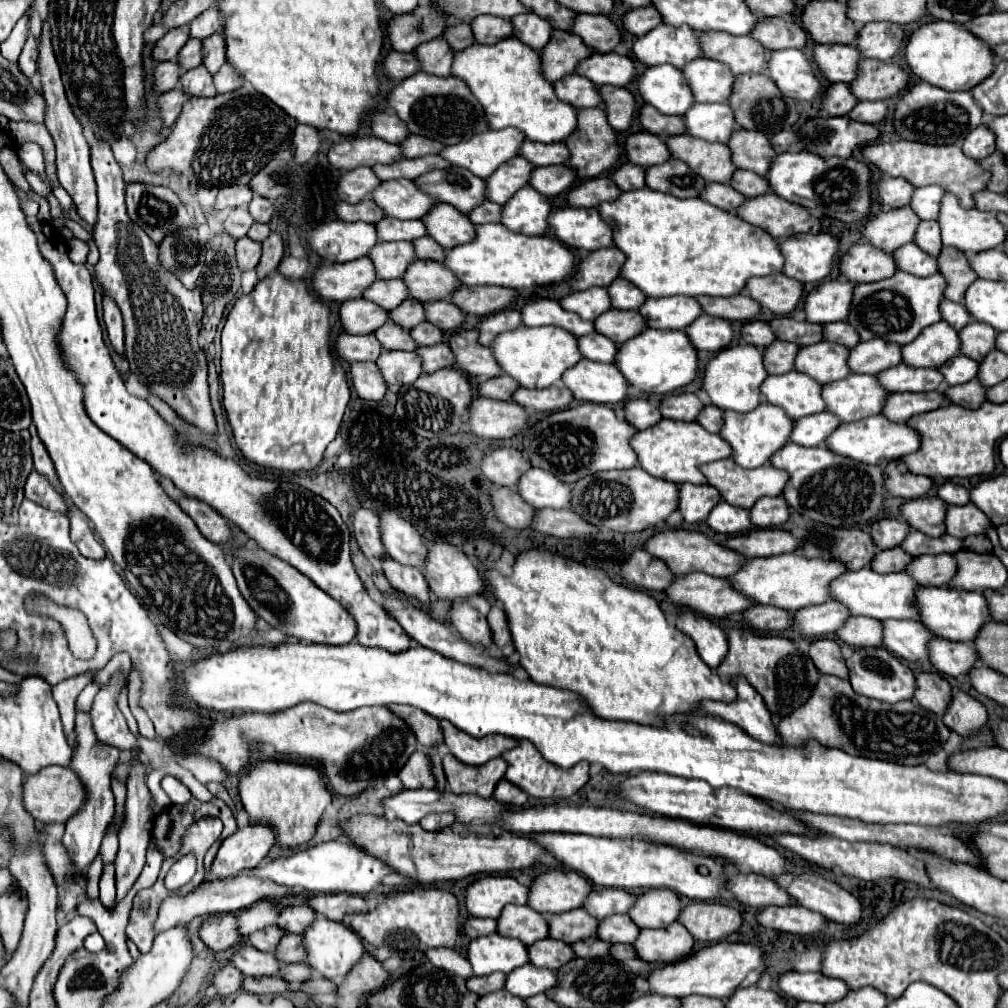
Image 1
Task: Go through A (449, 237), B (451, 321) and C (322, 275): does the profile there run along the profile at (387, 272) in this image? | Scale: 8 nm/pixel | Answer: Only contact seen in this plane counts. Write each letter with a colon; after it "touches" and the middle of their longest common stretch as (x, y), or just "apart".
A: apart
B: apart
C: touches (373, 266)

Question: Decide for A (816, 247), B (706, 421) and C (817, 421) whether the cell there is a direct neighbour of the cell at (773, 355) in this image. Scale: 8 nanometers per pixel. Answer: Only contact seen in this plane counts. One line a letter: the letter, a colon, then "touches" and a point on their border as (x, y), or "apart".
A: apart
B: apart
C: apart

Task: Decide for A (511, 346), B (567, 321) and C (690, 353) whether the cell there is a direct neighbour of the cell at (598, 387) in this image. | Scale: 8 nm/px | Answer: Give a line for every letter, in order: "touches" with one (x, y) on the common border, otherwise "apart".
A: touches (568, 369)
B: apart
C: touches (623, 375)

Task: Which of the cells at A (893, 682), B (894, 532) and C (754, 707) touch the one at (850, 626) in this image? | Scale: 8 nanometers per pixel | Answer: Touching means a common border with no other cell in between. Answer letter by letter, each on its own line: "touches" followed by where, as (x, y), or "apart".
A: touches (867, 646)
B: apart
C: apart

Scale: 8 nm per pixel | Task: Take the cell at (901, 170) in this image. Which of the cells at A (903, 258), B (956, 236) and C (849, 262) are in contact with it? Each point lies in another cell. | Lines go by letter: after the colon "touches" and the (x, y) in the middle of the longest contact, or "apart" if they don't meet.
A: apart
B: touches (959, 200)
C: apart

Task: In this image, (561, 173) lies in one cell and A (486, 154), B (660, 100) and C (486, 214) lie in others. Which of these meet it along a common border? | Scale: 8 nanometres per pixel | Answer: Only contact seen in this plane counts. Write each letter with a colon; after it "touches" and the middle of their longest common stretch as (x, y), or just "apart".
A: apart
B: apart
C: apart

